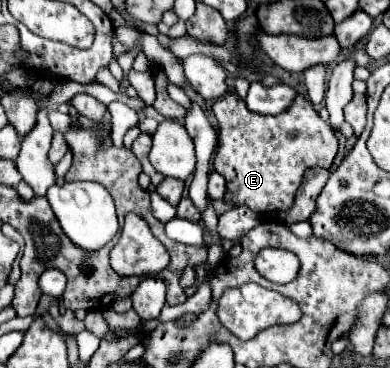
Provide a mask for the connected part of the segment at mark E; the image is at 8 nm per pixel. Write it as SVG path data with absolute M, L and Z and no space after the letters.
M228 93L212 105L212 113L218 121L214 169L226 177L228 187L224 201L246 205L256 213L288 211L304 171L314 165L330 167L338 151L334 129L320 119L304 95L296 95L294 103L280 115L256 115L246 111L246 103L236 93Z

